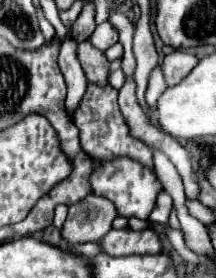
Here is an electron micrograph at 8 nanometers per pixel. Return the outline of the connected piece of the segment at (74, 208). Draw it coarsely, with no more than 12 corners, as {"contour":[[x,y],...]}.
{"contour":[[100,196],[72,204],[62,226],[68,244],[98,242],[116,218]]}

